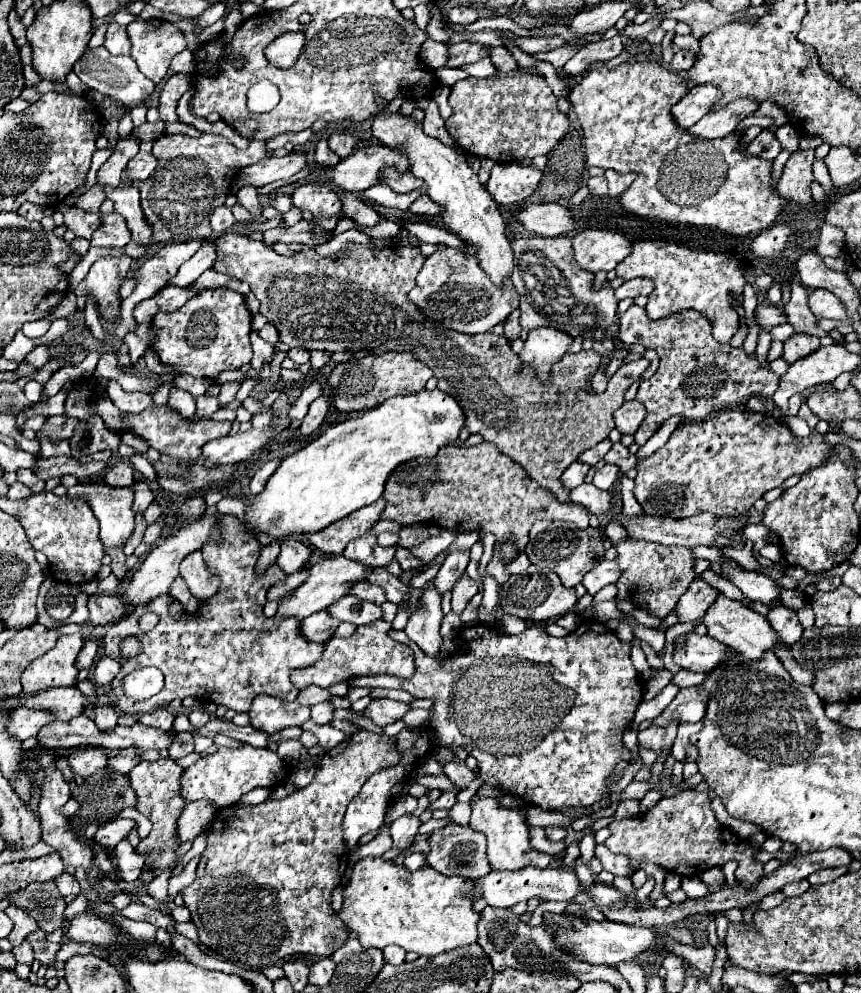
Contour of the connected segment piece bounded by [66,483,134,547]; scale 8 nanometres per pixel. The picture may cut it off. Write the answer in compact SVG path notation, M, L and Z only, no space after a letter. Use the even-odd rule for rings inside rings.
M76 483L66 493L70 499L86 499L100 523L104 547L124 545L134 529L132 487L110 487L106 483Z

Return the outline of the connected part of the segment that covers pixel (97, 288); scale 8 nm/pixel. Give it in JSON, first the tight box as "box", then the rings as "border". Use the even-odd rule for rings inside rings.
{"box":[76,253,132,321],"border":[[[124,253],[120,257],[100,257],[88,271],[86,279],[78,285],[76,295],[92,293],[96,305],[102,311],[106,321],[114,321],[118,317],[120,307],[120,285],[122,279],[128,275],[132,259]]]}

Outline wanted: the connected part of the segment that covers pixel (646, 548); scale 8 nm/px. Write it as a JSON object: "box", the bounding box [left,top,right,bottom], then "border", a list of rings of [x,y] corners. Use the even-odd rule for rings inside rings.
{"box":[616,539,696,619],"border":[[[622,539],[616,545],[616,563],[622,571],[616,587],[618,595],[616,599],[622,601],[632,601],[636,605],[646,603],[646,611],[652,617],[664,619],[678,603],[678,597],[686,593],[690,581],[694,581],[696,573],[692,569],[694,557],[690,555],[688,547],[666,547],[666,545],[656,545],[652,541],[636,541],[636,539]],[[692,571],[692,579],[690,579]]]}

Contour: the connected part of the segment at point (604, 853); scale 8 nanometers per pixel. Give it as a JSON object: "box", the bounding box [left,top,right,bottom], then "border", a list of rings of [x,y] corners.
{"box":[594,845,634,875],"border":[[[596,845],[594,857],[600,859],[602,867],[614,875],[632,875],[634,869],[628,869],[628,857],[624,855],[614,855],[606,845]]]}

